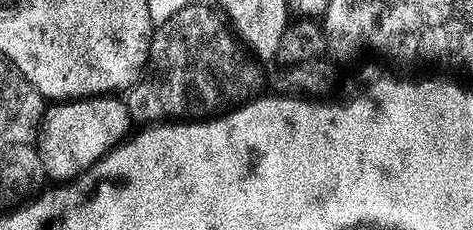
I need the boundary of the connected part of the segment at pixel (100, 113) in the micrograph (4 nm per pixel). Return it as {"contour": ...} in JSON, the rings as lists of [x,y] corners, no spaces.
{"contour":[[[116,95],[81,97],[79,101],[49,104],[44,110],[38,138],[38,150],[47,176],[56,183],[79,177],[125,140],[133,125],[127,100]]]}

